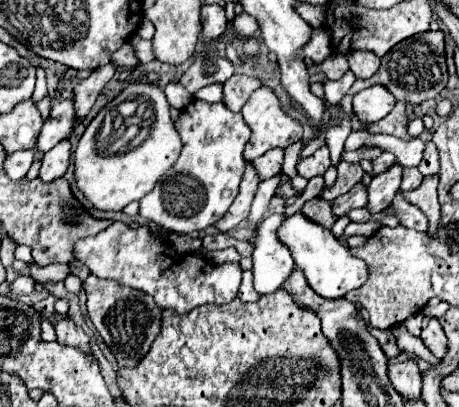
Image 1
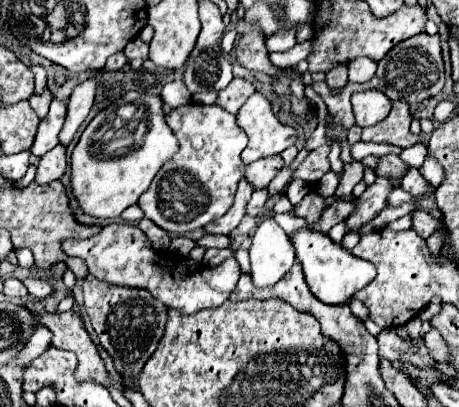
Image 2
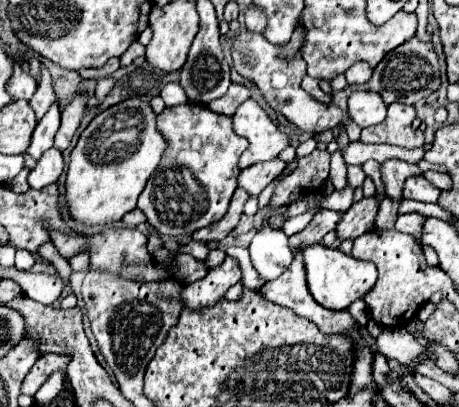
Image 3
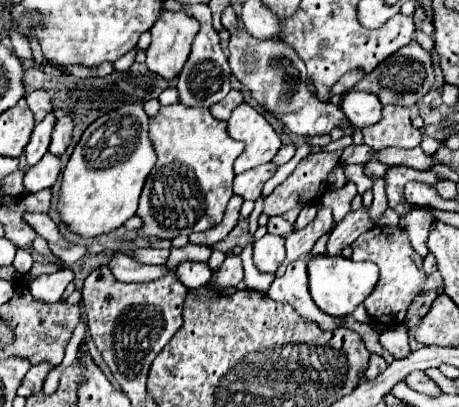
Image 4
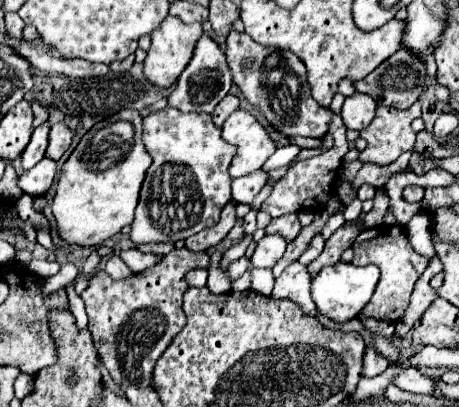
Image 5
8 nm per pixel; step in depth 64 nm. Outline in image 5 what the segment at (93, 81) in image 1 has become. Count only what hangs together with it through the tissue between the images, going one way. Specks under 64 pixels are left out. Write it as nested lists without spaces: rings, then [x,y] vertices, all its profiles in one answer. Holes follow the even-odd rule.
[[[58,122],[50,128],[48,134],[48,148],[46,148],[46,158],[50,160],[60,160],[60,156],[68,150],[72,142],[72,132],[64,122]]]

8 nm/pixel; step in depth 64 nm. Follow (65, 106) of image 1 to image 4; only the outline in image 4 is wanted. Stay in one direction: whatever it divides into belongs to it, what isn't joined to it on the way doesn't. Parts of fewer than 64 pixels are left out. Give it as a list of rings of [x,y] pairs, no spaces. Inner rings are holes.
[[[50,112],[40,124],[36,124],[34,132],[32,132],[32,138],[24,150],[24,156],[26,156],[26,162],[28,166],[34,166],[46,152],[48,152],[48,146],[50,146],[50,134],[54,130],[54,114]]]

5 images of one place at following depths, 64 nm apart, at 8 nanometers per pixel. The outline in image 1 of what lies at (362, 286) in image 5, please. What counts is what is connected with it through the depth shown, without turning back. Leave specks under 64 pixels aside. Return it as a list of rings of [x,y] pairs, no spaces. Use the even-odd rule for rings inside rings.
[[[302,212],[288,216],[278,228],[278,236],[290,248],[296,266],[304,272],[310,288],[326,300],[344,298],[350,290],[360,288],[368,280],[368,264],[352,256],[350,250],[344,244],[340,244],[340,240],[336,240],[330,230],[314,224]]]

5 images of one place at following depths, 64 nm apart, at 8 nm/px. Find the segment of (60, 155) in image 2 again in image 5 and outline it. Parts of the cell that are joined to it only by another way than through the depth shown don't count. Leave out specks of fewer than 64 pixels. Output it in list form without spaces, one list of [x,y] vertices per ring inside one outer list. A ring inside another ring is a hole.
[[[44,158],[18,178],[18,186],[28,196],[34,196],[34,198],[44,196],[52,186],[54,176],[56,176],[56,162]]]

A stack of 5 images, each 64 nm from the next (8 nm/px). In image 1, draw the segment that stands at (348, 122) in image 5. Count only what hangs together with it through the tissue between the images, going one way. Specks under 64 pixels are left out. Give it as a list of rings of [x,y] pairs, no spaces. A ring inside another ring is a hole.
[[[370,86],[366,90],[360,90],[354,96],[354,114],[360,122],[370,124],[370,122],[378,122],[382,120],[386,114],[392,112],[396,100],[394,96],[378,86]]]

